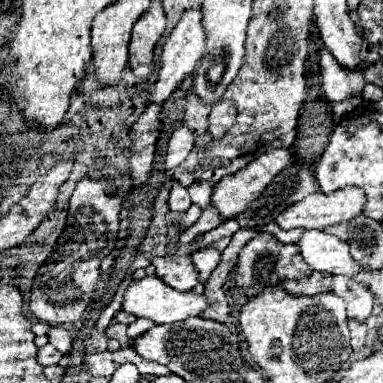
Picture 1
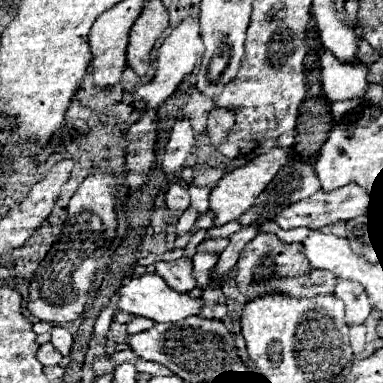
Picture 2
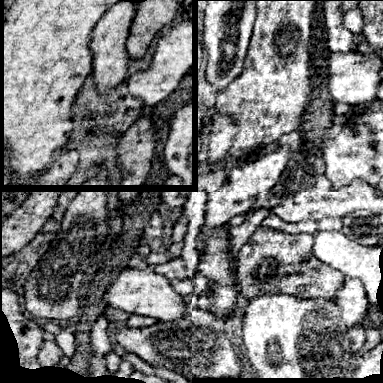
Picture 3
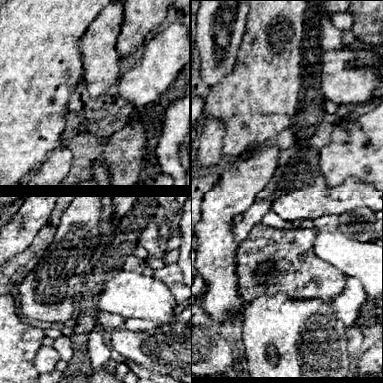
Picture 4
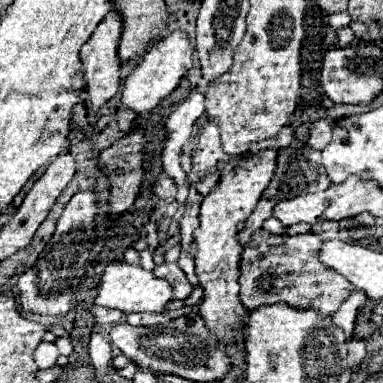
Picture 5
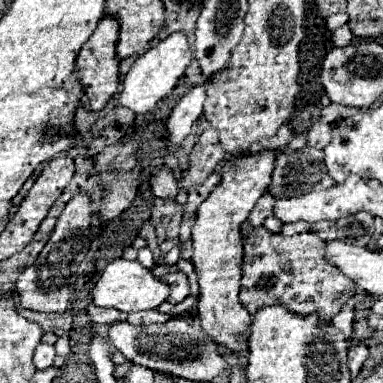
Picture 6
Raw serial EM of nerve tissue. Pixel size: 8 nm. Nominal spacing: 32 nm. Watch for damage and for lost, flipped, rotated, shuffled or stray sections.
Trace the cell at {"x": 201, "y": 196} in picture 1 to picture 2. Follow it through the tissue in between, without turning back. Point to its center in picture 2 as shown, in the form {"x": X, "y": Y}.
{"x": 200, "y": 195}

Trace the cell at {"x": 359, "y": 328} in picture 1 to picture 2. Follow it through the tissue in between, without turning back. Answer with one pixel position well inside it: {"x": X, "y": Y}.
{"x": 357, "y": 333}

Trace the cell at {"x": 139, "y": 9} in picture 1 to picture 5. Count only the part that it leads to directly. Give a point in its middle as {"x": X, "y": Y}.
{"x": 102, "y": 67}

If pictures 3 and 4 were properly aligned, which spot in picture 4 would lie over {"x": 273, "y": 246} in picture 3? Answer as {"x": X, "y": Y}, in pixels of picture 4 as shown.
{"x": 272, "y": 244}

